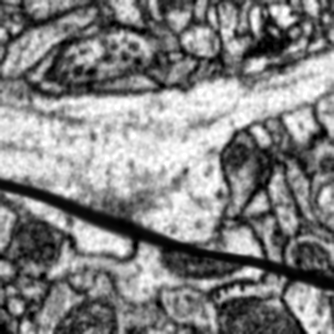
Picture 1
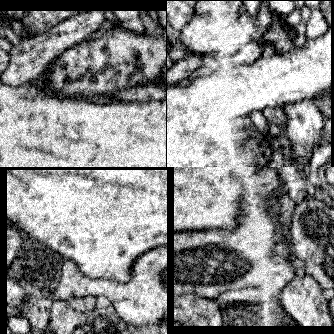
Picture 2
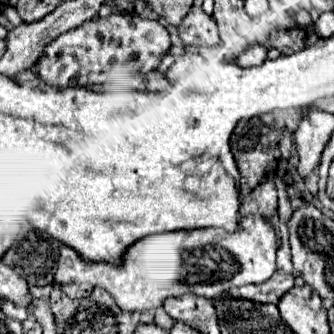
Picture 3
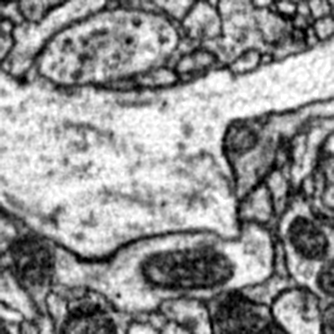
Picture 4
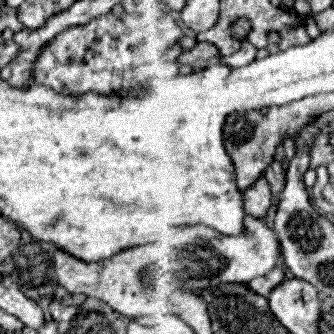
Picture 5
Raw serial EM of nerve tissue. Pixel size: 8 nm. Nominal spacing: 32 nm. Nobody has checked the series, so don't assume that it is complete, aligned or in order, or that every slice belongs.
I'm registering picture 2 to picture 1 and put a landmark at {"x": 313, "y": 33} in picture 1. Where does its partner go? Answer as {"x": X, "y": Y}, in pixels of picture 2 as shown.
{"x": 312, "y": 20}

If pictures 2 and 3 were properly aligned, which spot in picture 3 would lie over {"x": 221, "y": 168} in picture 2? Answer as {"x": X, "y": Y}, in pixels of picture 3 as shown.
{"x": 218, "y": 167}

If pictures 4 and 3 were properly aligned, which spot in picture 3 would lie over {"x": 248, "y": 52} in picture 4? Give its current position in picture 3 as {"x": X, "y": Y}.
{"x": 252, "y": 47}

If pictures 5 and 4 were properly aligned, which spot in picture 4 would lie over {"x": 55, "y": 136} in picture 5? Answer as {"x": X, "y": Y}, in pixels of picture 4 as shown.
{"x": 54, "y": 129}

